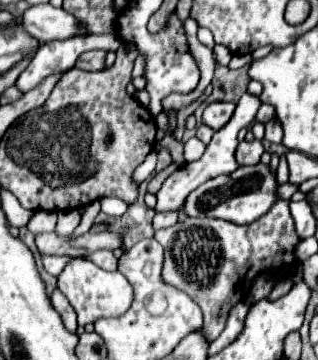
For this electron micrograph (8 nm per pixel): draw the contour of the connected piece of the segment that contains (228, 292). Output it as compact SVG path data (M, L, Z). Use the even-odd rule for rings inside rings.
M276 201L270 213L250 225L234 225L208 217L184 217L174 227L156 231L154 239L164 247L164 281L182 289L202 309L202 333L208 337L206 341L214 341L224 331L230 309L248 295L258 275L274 273L276 279L284 279L298 265L296 247L300 237L294 229L288 201Z

